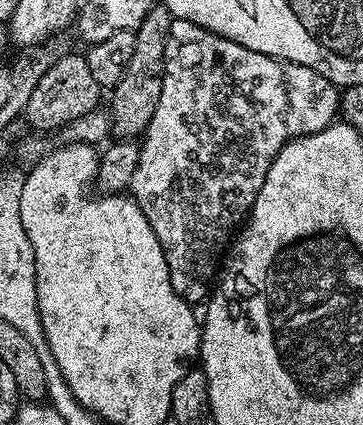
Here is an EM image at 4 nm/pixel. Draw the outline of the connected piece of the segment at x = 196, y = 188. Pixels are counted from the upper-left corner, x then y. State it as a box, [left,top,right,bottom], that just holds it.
[129,19,340,306]

